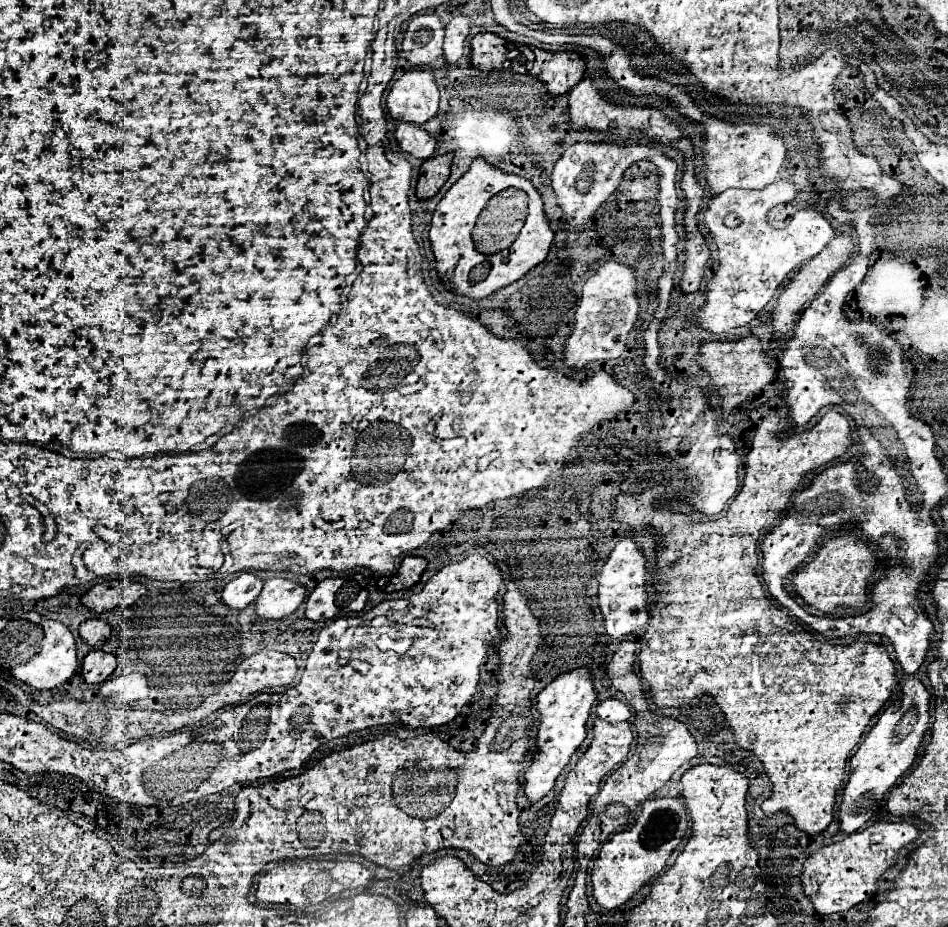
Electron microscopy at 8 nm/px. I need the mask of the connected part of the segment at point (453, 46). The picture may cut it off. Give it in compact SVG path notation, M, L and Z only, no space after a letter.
M456 15L446 25L446 39L444 39L446 63L456 63L462 57L464 41L468 37L468 25L470 25L470 17L468 15Z

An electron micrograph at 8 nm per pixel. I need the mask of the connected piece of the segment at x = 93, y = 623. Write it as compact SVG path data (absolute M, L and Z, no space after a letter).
M88 619L88 621L84 621L82 625L80 625L80 637L88 643L88 645L92 645L92 647L96 647L96 649L100 649L102 645L104 645L104 641L110 637L110 633L112 633L112 627L110 627L110 623L108 621L104 621L104 619Z

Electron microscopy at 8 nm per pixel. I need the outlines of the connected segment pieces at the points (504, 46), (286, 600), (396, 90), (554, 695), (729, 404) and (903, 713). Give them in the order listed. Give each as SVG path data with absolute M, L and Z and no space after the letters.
M484 31L472 39L472 65L482 71L508 69L510 59L516 59L518 55L520 53L516 49L516 43L510 43L496 33Z
M274 577L264 583L260 597L256 599L256 613L264 619L282 619L294 613L306 597L302 583Z
M414 69L406 71L398 81L394 81L386 97L386 107L390 117L422 125L436 115L438 99L440 89L436 85L434 71Z
M578 667L568 673L558 675L554 681L550 681L538 695L538 711L540 711L540 727L538 727L538 753L534 757L534 763L526 769L526 797L530 801L542 799L552 787L560 771L568 765L570 755L582 745L586 739L586 721L596 705L598 693L594 689L594 679L590 673L590 667Z
M744 337L738 341L706 341L702 343L702 355L698 359L700 367L712 375L712 383L716 391L722 395L722 409L730 413L746 399L758 395L764 385L768 385L774 377L774 369L766 361L764 345L756 337Z
M908 677L902 685L900 695L886 707L878 723L870 729L864 743L850 759L850 777L844 787L840 803L840 827L846 833L854 833L864 827L876 815L876 809L882 805L884 795L898 783L898 779L914 765L922 739L930 723L930 693L914 677Z

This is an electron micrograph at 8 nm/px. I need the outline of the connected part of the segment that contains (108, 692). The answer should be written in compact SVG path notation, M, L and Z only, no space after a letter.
M128 673L124 677L116 677L116 679L108 679L102 683L100 691L102 697L120 703L120 705L132 705L138 699L148 697L150 693L150 685L148 685L148 677L142 673Z

